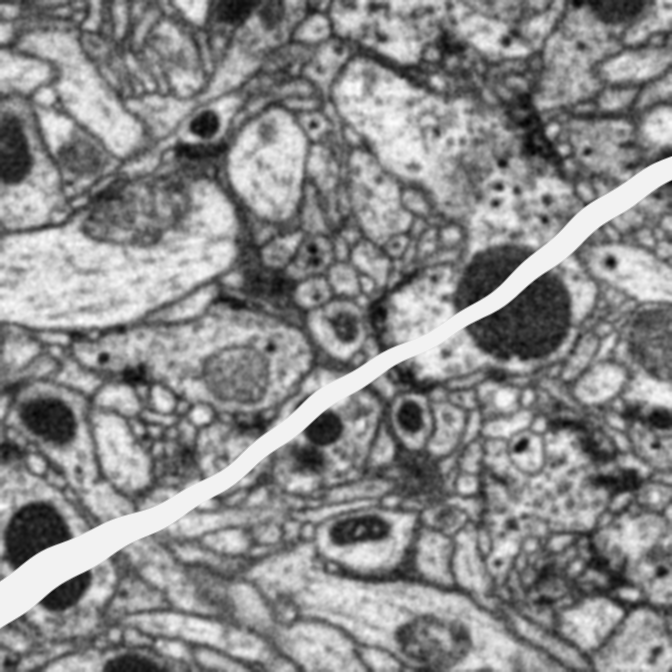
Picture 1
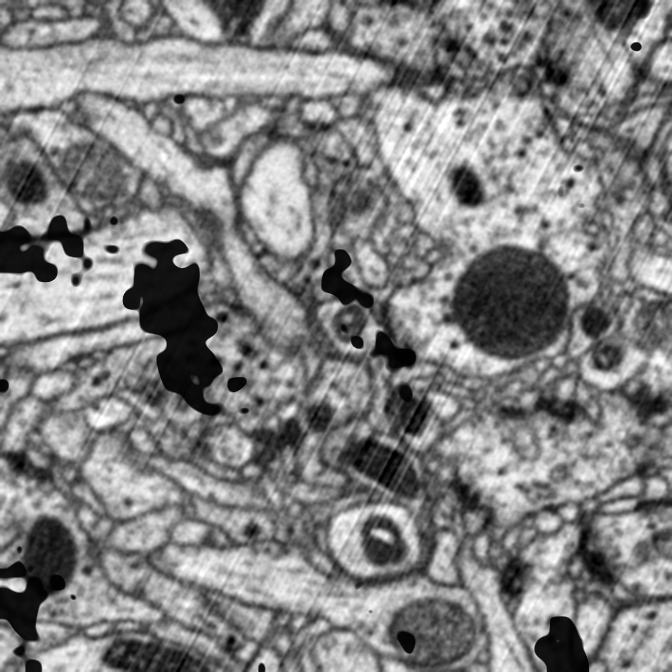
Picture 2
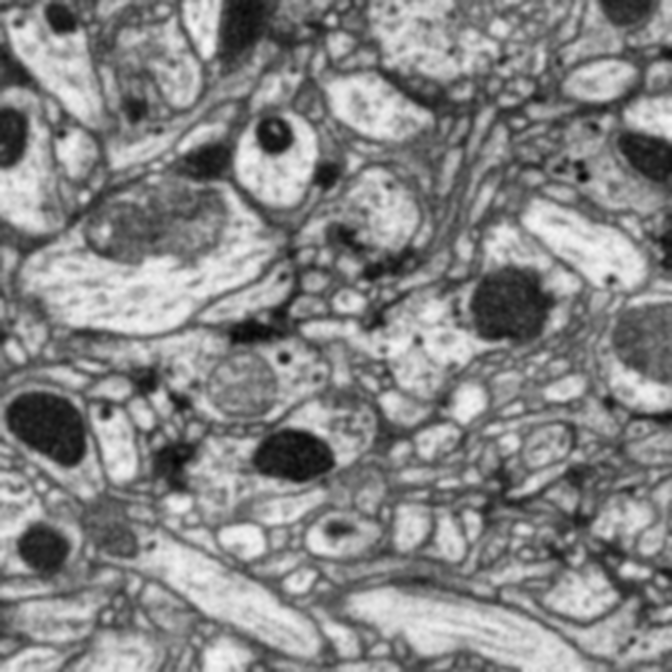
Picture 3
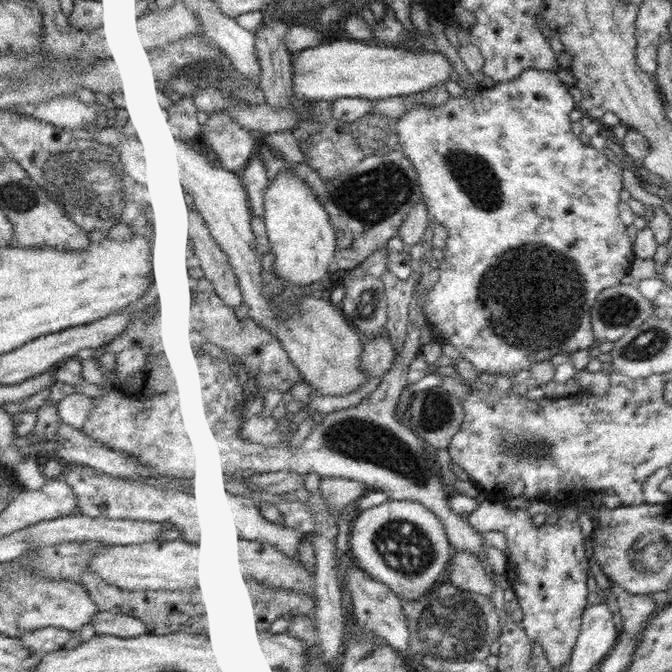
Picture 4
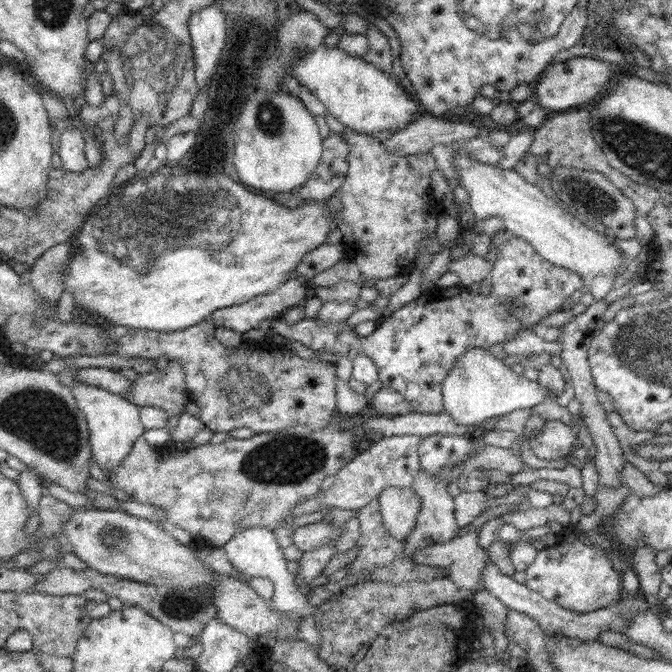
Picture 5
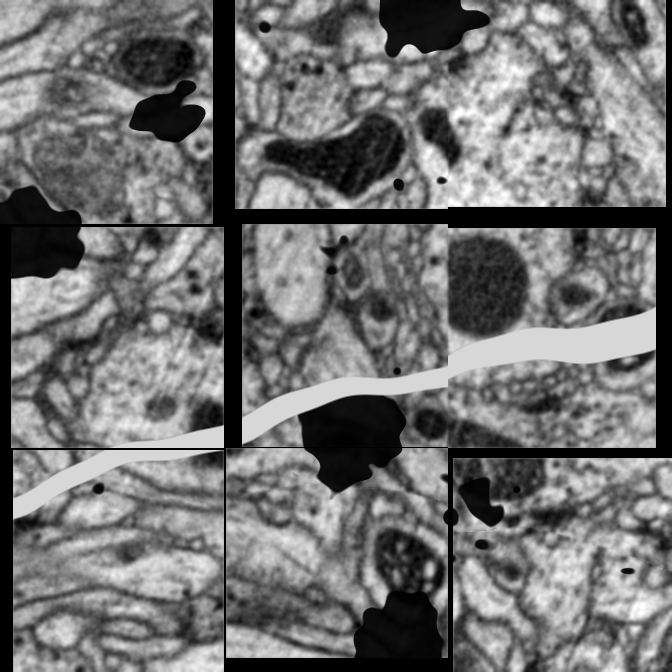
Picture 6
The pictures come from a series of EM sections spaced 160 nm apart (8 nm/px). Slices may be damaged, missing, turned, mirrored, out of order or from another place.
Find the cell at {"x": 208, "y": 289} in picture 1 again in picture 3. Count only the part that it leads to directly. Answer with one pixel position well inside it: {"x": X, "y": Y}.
{"x": 278, "y": 287}

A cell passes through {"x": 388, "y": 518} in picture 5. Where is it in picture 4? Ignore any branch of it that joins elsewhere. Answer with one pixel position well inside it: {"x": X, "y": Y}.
{"x": 466, "y": 573}

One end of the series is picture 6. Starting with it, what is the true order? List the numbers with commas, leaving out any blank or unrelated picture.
6, 4, 2, 1, 3, 5

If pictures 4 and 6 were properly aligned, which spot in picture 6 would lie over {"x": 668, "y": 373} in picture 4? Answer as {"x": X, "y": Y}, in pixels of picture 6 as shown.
{"x": 627, "y": 396}

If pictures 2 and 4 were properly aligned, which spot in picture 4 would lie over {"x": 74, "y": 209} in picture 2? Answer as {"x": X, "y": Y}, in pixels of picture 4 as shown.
{"x": 58, "y": 212}

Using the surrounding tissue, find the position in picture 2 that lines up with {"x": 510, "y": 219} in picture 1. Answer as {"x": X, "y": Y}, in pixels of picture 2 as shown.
{"x": 515, "y": 227}

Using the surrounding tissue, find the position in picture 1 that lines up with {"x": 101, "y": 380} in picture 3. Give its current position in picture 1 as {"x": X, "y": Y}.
{"x": 95, "y": 370}

